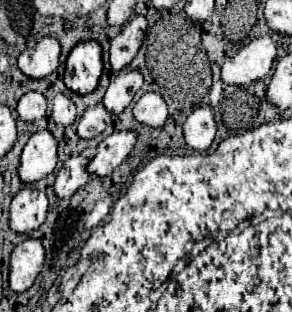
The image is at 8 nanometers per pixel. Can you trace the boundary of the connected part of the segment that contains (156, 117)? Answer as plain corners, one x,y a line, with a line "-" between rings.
147,92
133,106
133,118
149,128
159,128
167,120
167,104
157,92

